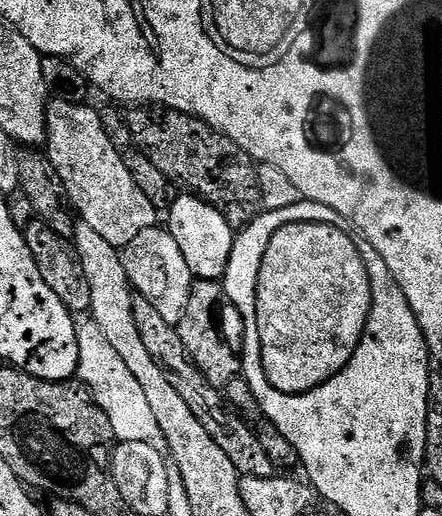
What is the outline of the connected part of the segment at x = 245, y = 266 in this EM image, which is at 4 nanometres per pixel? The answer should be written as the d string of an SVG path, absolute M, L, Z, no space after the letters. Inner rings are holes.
M300 201L283 209L264 210L252 223L246 224L236 234L227 272L223 274L221 280L225 293L240 308L246 309L250 303L252 306L253 301L258 300L259 274L261 273L261 265L263 264L269 241L273 241L273 237L278 231L290 223L324 223L330 227L341 228L348 226L347 219L341 217L341 213L337 213L337 209L329 209L329 205L321 205L310 201Z

